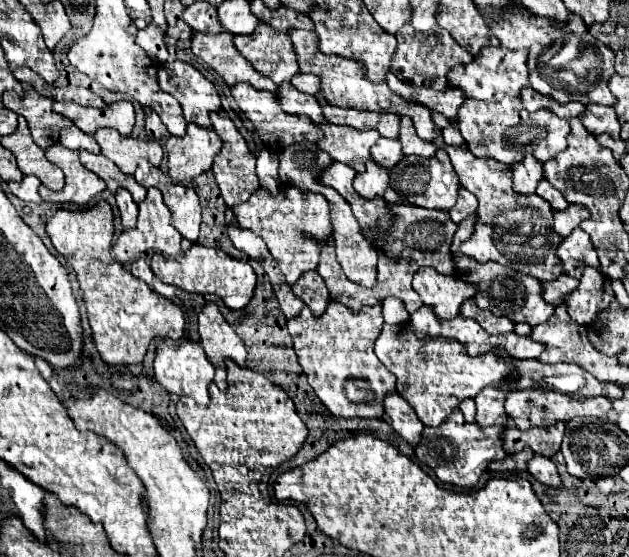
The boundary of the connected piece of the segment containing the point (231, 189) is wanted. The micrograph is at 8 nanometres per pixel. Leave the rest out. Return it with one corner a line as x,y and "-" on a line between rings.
211,113
211,123
213,123
213,131
219,135
219,139
223,141
223,149
221,153
215,157
213,161
213,175
215,181
219,185
221,197
225,199
227,207
233,207
235,203
243,203
247,201
257,189
259,189
259,179
255,175
255,157
251,155
245,139
241,137
241,133
235,129
233,121
225,115
225,113

